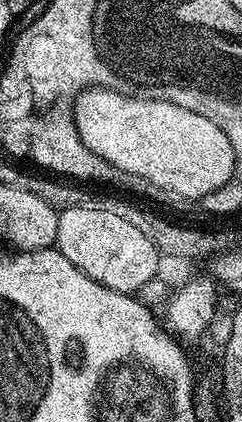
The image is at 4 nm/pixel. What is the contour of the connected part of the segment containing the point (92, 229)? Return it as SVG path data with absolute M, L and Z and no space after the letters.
M67 208L58 216L58 236L55 249L79 272L91 276L99 284L111 288L120 294L136 295L147 280L158 277L157 245L149 239L131 220L123 220L123 216L115 216L108 208Z

